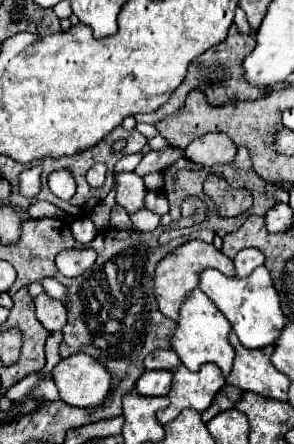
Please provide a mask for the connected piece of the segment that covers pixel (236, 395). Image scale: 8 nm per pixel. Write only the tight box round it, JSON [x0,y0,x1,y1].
[201,385,243,423]

